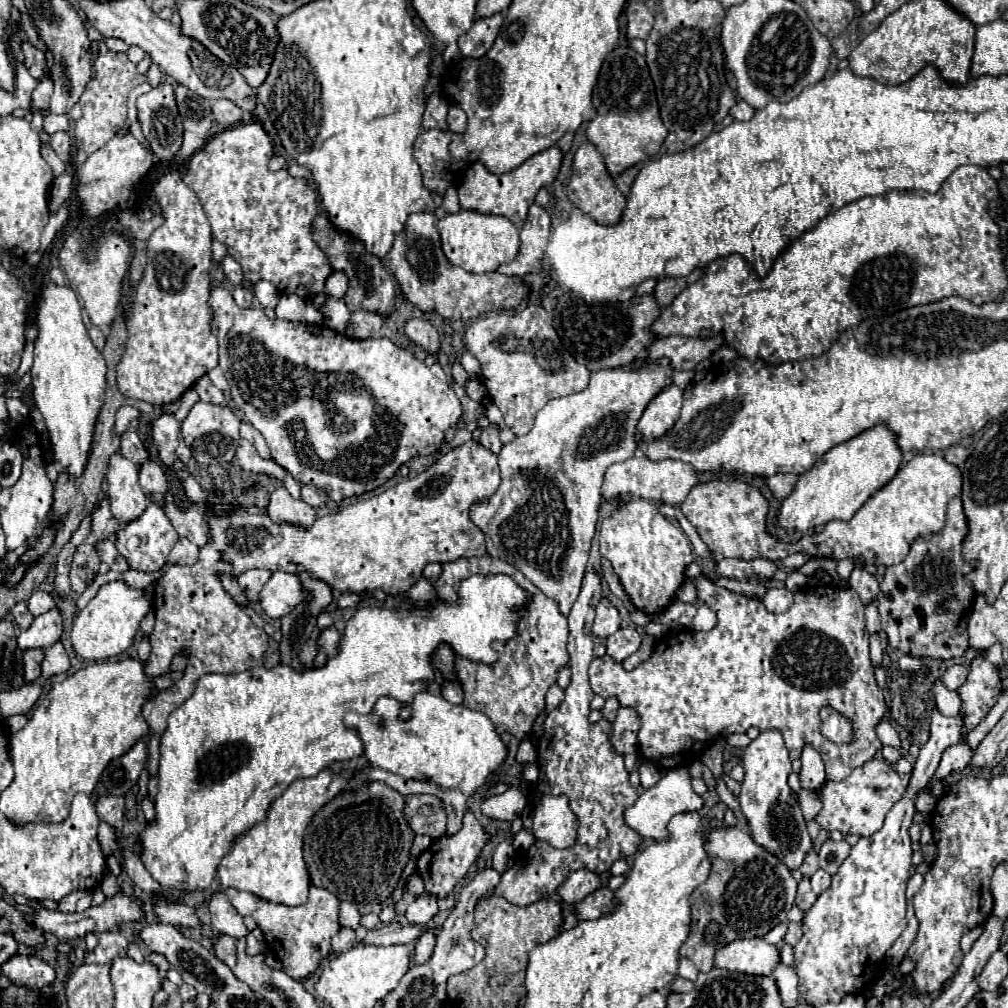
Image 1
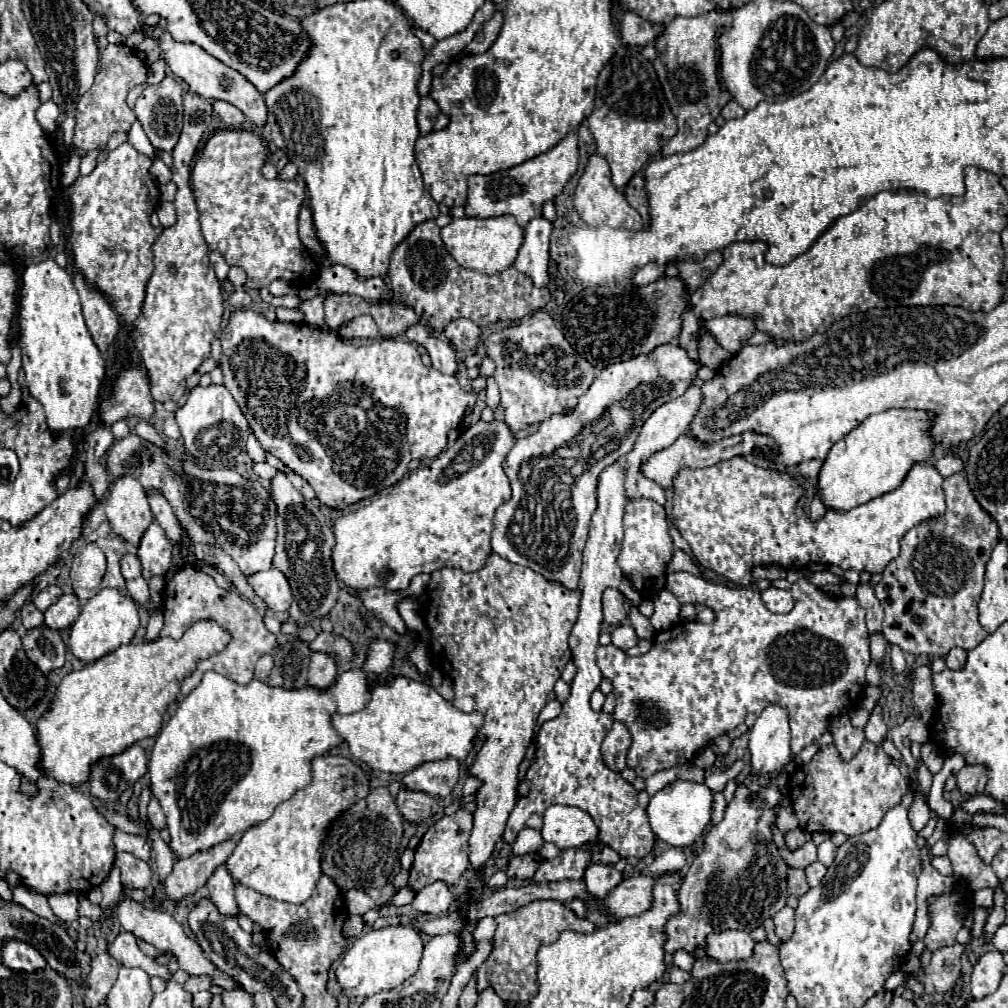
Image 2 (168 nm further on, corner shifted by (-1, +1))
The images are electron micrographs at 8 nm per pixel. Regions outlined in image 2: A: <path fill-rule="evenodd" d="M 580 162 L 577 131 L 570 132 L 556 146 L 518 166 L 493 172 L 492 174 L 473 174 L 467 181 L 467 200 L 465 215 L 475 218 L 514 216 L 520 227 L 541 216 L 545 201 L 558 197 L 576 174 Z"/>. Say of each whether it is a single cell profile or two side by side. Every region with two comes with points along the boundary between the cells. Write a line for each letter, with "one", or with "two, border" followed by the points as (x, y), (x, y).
A: one

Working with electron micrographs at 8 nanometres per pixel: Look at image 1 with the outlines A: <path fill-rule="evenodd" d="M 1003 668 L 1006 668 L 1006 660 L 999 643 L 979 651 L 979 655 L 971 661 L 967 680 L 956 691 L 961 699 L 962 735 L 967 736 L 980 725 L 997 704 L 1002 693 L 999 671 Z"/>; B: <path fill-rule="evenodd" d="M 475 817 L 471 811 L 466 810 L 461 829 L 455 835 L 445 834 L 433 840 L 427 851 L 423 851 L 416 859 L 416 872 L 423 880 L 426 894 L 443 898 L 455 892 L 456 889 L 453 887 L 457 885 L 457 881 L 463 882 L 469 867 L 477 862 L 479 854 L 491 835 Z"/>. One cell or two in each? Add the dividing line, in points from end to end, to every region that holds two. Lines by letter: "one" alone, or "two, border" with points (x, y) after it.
A: one
B: one

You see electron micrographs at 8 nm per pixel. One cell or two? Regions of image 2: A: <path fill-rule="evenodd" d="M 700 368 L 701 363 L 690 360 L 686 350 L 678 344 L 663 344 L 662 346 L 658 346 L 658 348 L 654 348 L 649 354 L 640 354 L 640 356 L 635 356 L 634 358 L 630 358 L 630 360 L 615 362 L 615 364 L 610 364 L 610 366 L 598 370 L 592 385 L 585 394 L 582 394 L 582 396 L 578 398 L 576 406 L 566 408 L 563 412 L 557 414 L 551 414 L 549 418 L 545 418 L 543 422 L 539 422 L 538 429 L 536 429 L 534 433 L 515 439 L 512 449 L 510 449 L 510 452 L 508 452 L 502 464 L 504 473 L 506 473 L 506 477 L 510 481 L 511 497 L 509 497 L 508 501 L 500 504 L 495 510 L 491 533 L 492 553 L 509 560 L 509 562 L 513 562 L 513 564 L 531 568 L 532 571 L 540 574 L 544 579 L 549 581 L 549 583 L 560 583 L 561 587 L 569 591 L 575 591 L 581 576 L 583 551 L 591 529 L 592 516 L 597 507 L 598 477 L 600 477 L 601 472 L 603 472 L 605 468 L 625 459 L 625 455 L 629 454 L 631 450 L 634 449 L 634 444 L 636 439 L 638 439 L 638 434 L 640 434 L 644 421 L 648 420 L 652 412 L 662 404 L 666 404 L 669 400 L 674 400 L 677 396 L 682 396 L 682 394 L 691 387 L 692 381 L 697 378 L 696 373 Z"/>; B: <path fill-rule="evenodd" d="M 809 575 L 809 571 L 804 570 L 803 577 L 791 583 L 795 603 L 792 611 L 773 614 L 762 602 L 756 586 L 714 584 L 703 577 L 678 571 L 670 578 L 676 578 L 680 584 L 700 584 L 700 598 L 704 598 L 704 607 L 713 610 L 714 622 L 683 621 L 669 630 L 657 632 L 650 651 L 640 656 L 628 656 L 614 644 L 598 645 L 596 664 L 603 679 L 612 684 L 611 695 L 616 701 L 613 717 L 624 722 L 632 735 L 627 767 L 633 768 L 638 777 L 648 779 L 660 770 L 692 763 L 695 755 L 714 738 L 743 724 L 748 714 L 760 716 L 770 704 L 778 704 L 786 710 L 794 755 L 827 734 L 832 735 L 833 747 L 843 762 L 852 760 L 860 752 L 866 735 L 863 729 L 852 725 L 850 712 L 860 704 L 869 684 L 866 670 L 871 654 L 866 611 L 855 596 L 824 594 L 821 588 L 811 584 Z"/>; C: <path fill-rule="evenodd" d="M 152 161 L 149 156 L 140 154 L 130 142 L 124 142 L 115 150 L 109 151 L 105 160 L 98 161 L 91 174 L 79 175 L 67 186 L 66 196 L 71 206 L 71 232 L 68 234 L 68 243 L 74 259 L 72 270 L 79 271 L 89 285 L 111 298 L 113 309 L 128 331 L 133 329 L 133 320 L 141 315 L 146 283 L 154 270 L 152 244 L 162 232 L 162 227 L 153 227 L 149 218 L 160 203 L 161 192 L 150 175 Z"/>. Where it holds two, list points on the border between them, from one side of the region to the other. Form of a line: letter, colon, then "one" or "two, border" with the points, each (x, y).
A: one
B: one
C: one

